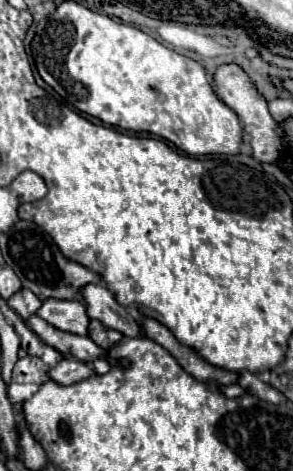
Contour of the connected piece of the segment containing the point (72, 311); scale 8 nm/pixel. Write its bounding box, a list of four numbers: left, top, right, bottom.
[36,297,90,335]

